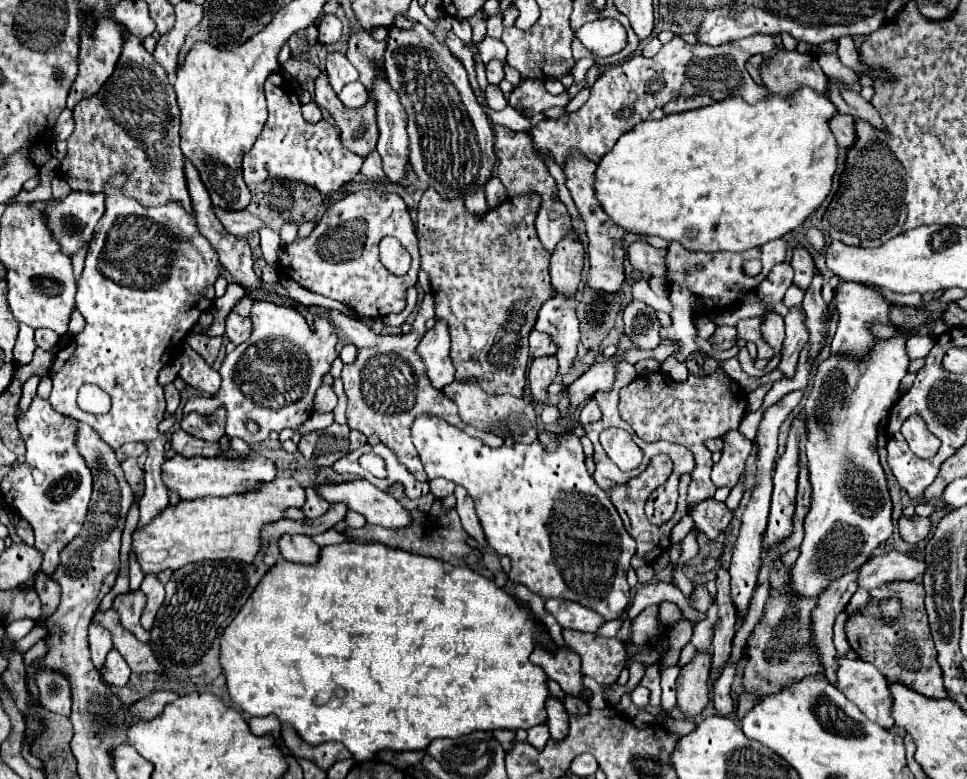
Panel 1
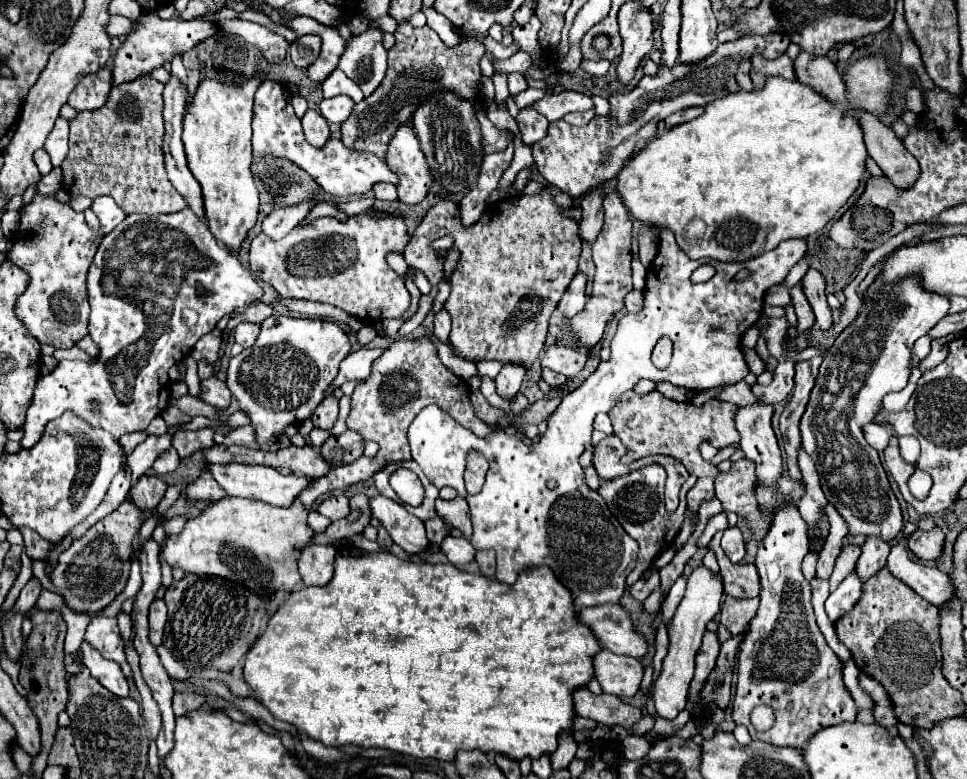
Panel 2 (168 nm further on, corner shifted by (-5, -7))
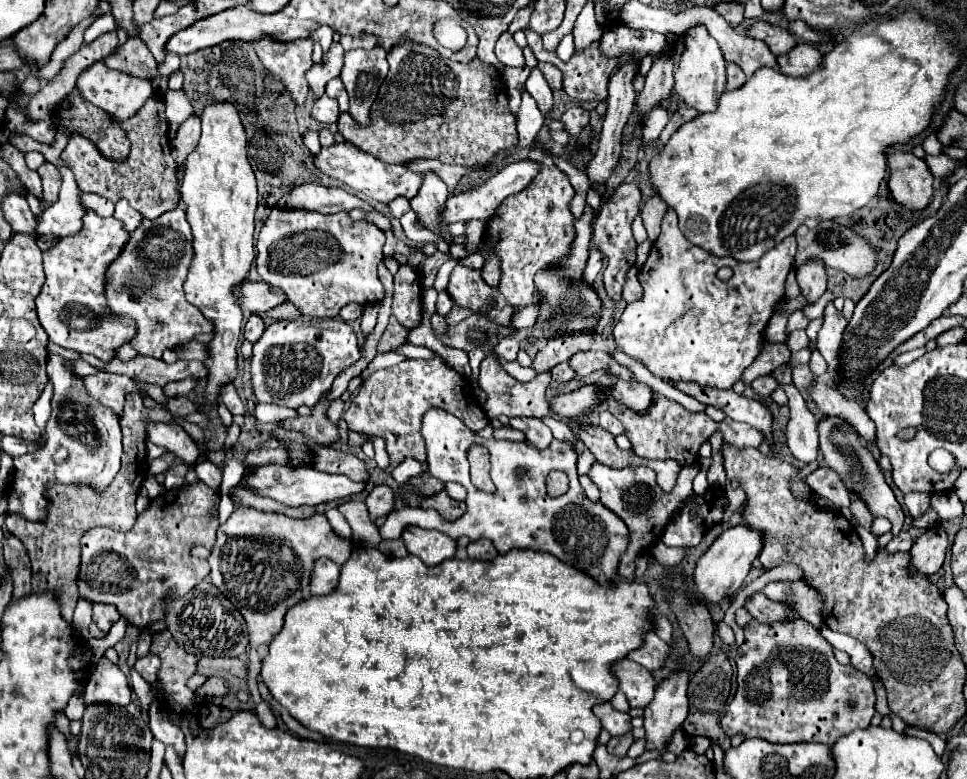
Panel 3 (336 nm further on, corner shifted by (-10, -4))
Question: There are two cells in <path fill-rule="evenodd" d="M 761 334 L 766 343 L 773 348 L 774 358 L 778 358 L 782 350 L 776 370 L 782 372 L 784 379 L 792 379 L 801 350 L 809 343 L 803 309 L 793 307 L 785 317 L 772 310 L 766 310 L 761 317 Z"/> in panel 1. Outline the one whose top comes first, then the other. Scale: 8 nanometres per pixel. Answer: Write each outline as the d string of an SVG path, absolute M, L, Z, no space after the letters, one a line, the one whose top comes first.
M791 308L784 317L785 339L782 356L776 370L782 372L784 379L792 379L798 365L801 350L809 343L809 333L805 326L805 314L801 308Z
M766 310L761 317L761 334L766 343L773 348L773 357L778 358L785 339L784 317L772 310Z

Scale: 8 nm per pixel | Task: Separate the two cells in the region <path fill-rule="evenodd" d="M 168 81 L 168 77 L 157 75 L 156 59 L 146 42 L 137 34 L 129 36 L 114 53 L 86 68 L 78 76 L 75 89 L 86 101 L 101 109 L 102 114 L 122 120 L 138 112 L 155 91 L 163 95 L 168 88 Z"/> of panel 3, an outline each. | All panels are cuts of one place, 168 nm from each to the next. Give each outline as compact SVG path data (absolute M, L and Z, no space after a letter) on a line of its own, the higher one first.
M137 35L129 36L125 44L103 58L104 64L114 70L150 81L154 90L163 95L168 88L168 77L157 75L157 63L146 42Z
M103 60L94 62L78 76L75 89L86 101L101 109L102 114L120 120L133 116L146 103L147 98L155 92L150 81L109 68Z

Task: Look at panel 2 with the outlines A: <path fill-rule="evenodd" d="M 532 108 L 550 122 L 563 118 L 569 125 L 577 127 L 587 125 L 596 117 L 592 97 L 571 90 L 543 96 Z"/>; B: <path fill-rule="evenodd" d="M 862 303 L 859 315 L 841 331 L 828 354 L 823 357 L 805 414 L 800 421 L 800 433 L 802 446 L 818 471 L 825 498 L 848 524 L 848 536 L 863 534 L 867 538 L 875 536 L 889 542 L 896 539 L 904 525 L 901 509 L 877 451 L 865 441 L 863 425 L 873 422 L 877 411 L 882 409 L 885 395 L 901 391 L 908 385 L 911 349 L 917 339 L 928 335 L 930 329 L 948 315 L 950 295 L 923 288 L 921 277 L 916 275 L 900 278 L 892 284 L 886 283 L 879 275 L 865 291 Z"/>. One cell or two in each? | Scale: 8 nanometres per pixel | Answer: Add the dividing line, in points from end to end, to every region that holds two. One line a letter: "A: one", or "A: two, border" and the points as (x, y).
A: two, border (593, 109), (569, 112), (561, 117)
B: one

